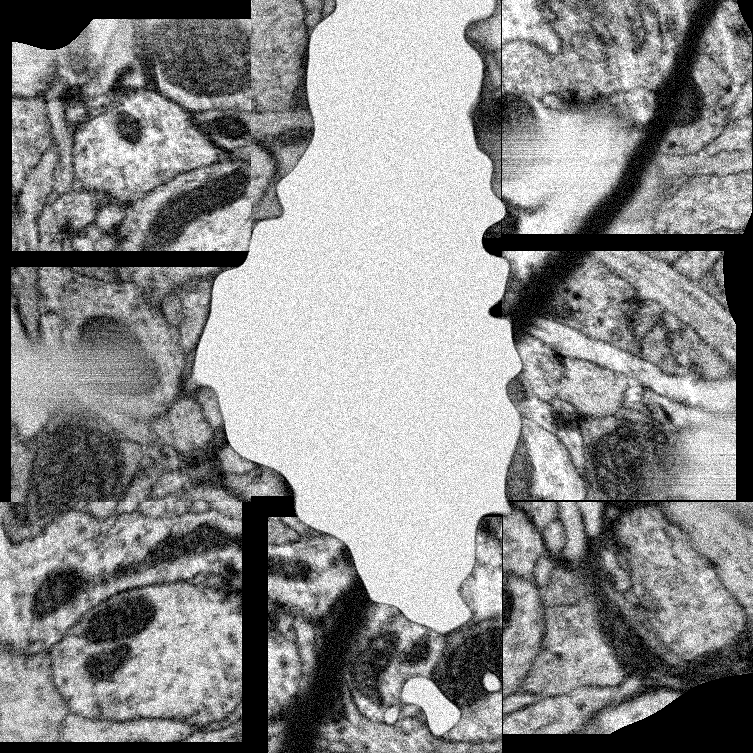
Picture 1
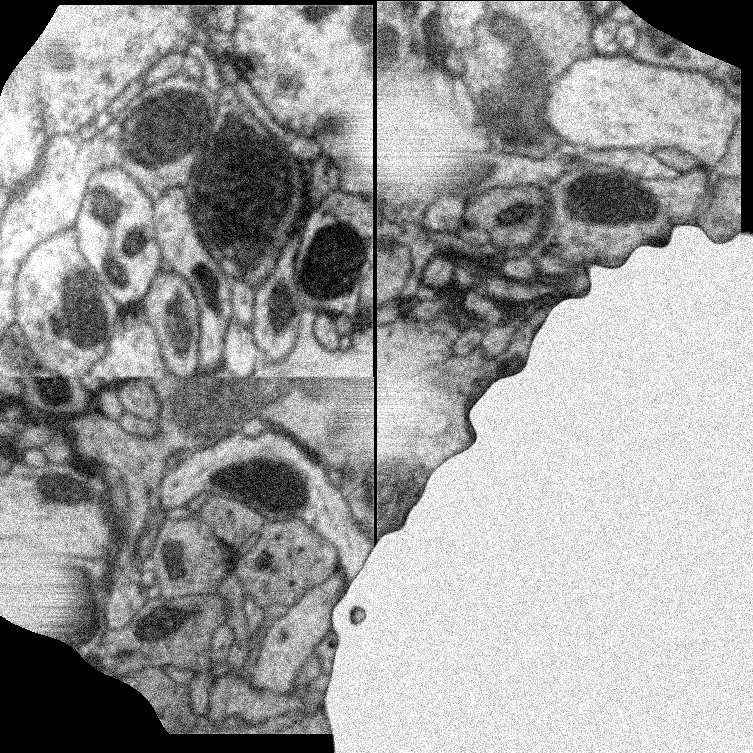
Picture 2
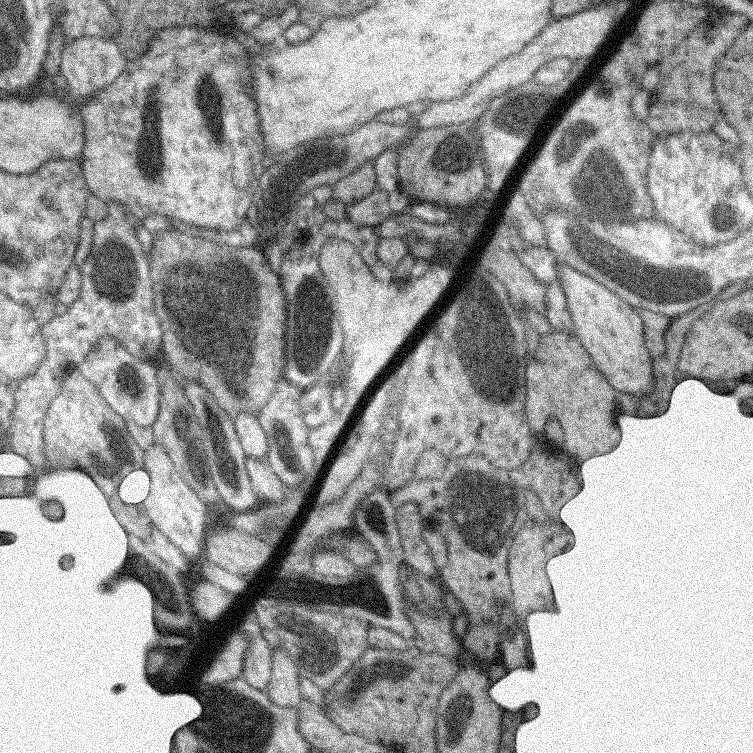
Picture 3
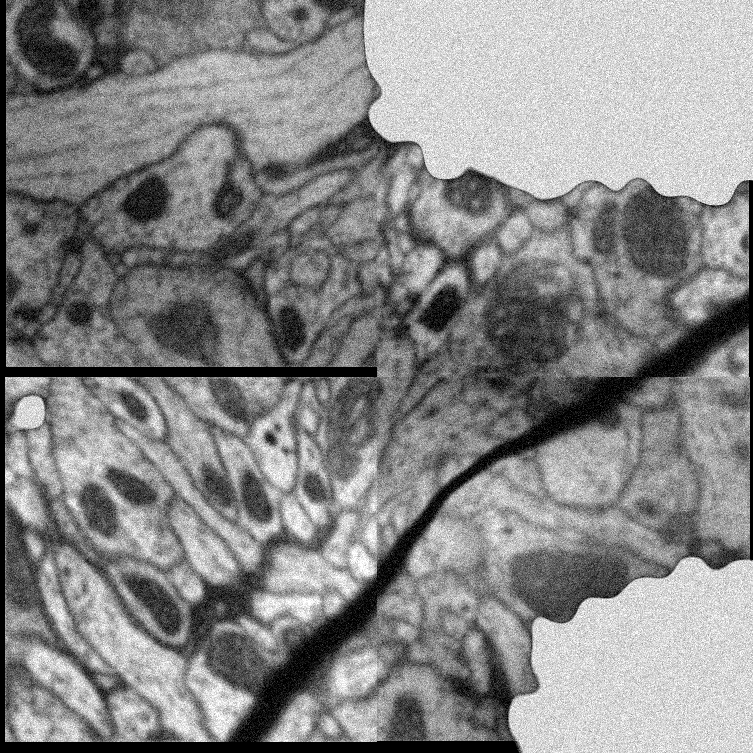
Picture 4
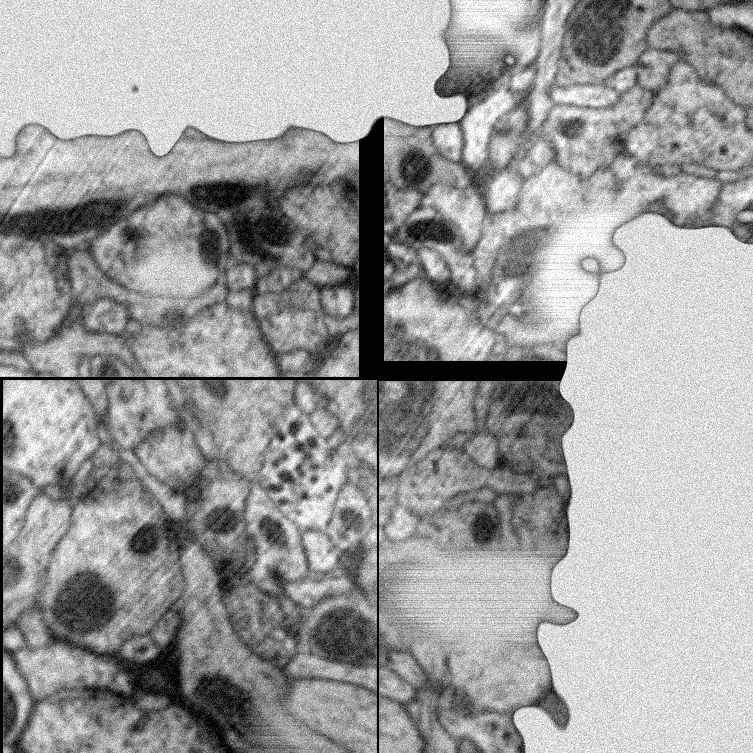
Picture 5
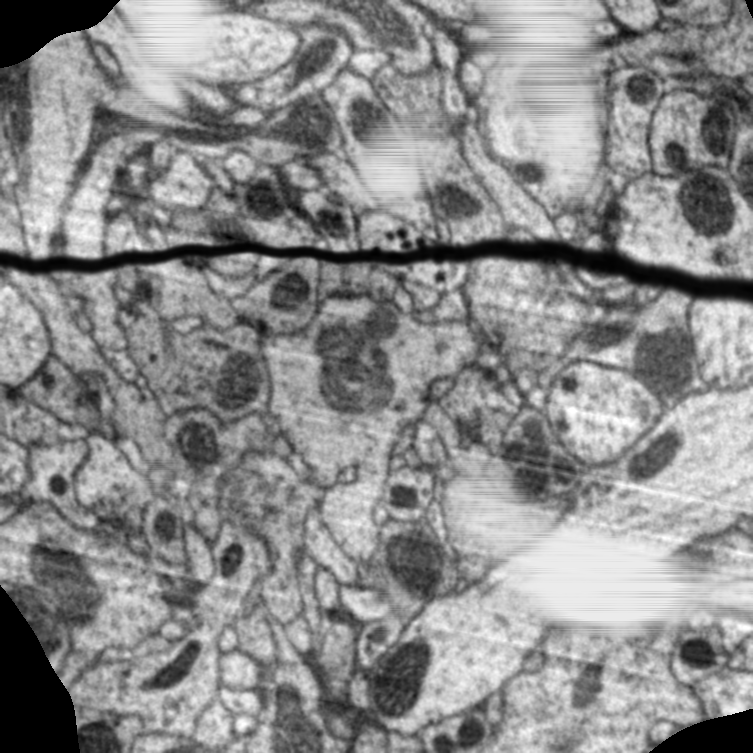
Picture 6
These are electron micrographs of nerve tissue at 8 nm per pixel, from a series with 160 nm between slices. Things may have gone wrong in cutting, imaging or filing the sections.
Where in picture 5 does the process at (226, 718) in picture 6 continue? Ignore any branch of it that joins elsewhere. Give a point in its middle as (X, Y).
(654, 67)

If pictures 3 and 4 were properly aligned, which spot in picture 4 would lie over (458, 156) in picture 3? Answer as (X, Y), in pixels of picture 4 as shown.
(455, 186)

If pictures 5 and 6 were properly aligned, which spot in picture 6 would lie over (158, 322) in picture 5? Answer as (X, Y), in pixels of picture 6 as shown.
(597, 351)

